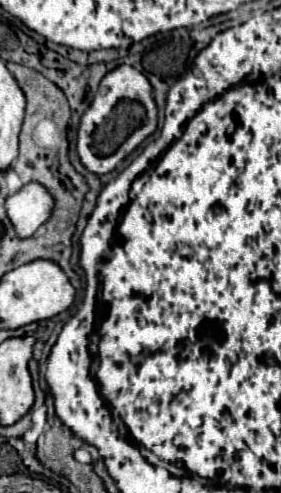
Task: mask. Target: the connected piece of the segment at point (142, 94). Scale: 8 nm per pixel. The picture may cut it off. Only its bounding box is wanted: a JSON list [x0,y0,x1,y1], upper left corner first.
[76,65,156,173]

